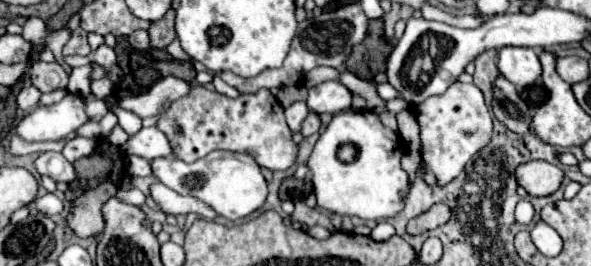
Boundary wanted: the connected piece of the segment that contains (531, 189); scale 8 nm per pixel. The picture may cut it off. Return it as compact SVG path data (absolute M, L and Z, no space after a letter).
M532 160L526 164L520 164L516 170L518 184L530 194L530 196L550 196L554 194L562 184L564 172L556 164L544 162L544 160Z

